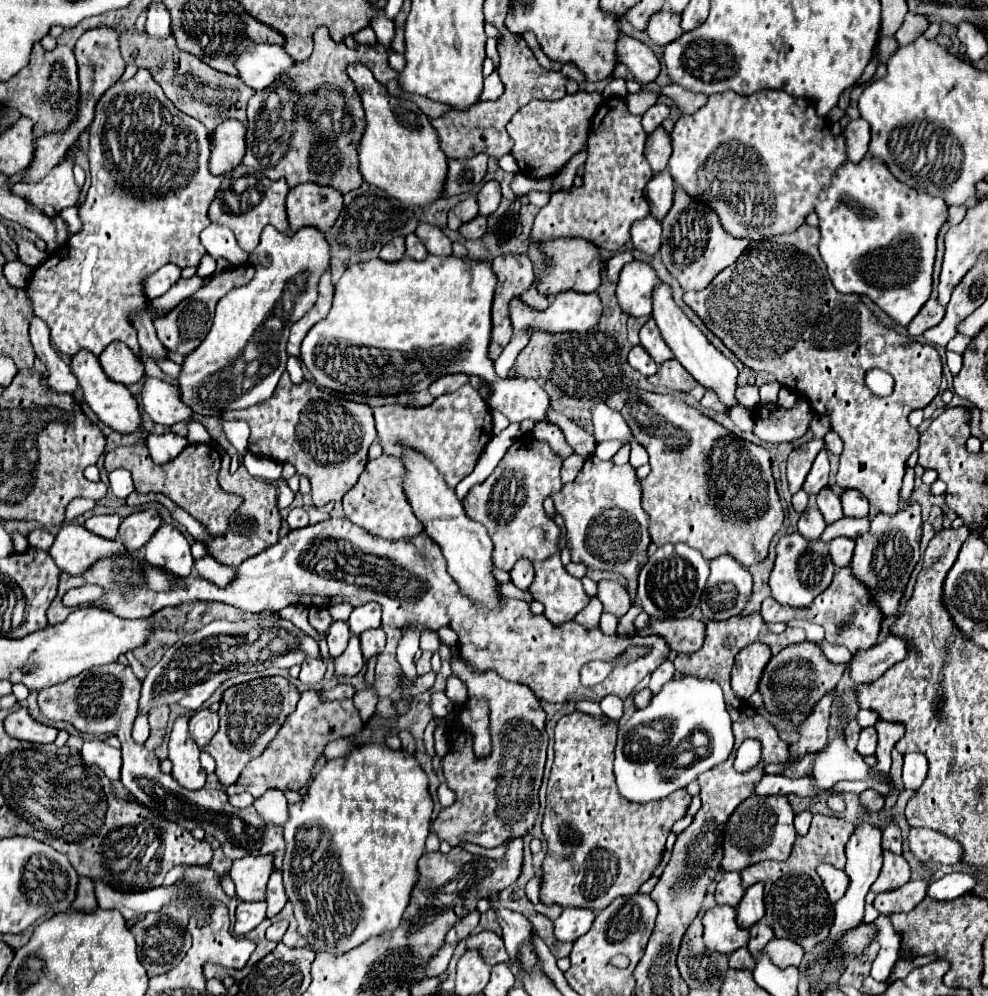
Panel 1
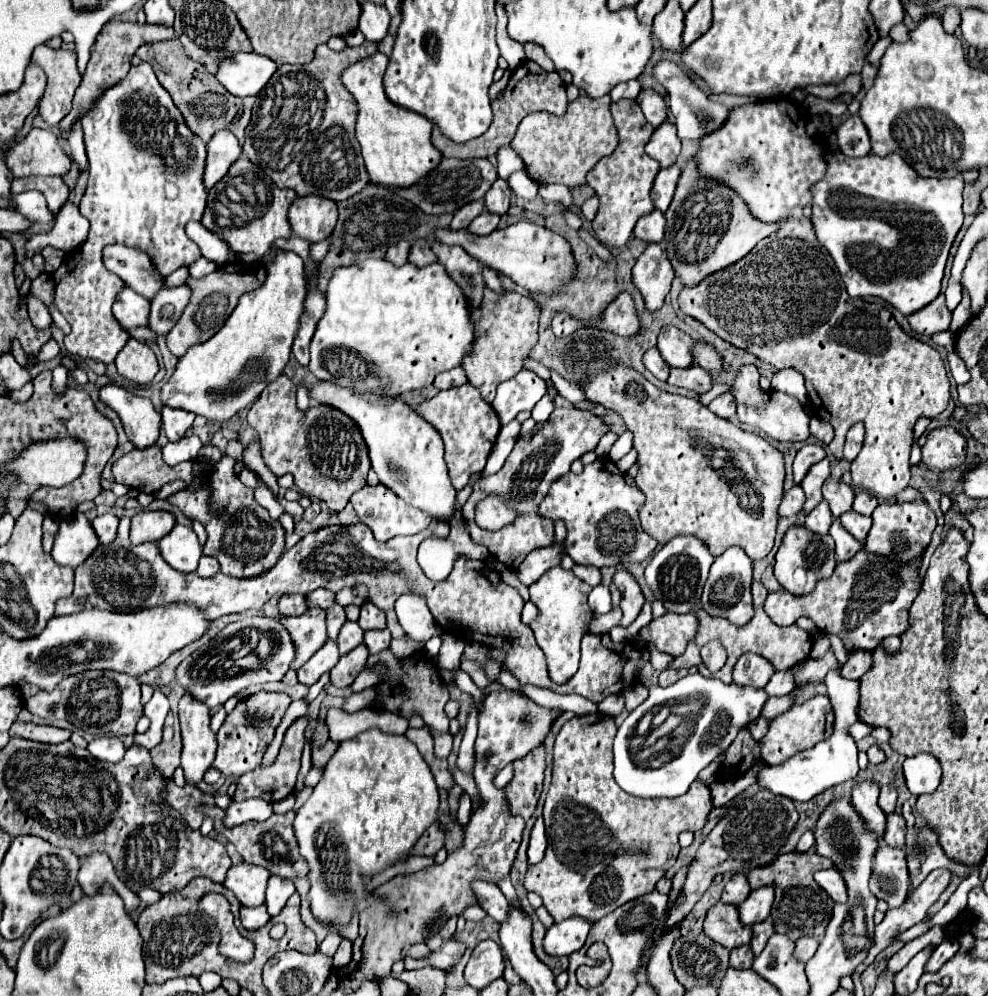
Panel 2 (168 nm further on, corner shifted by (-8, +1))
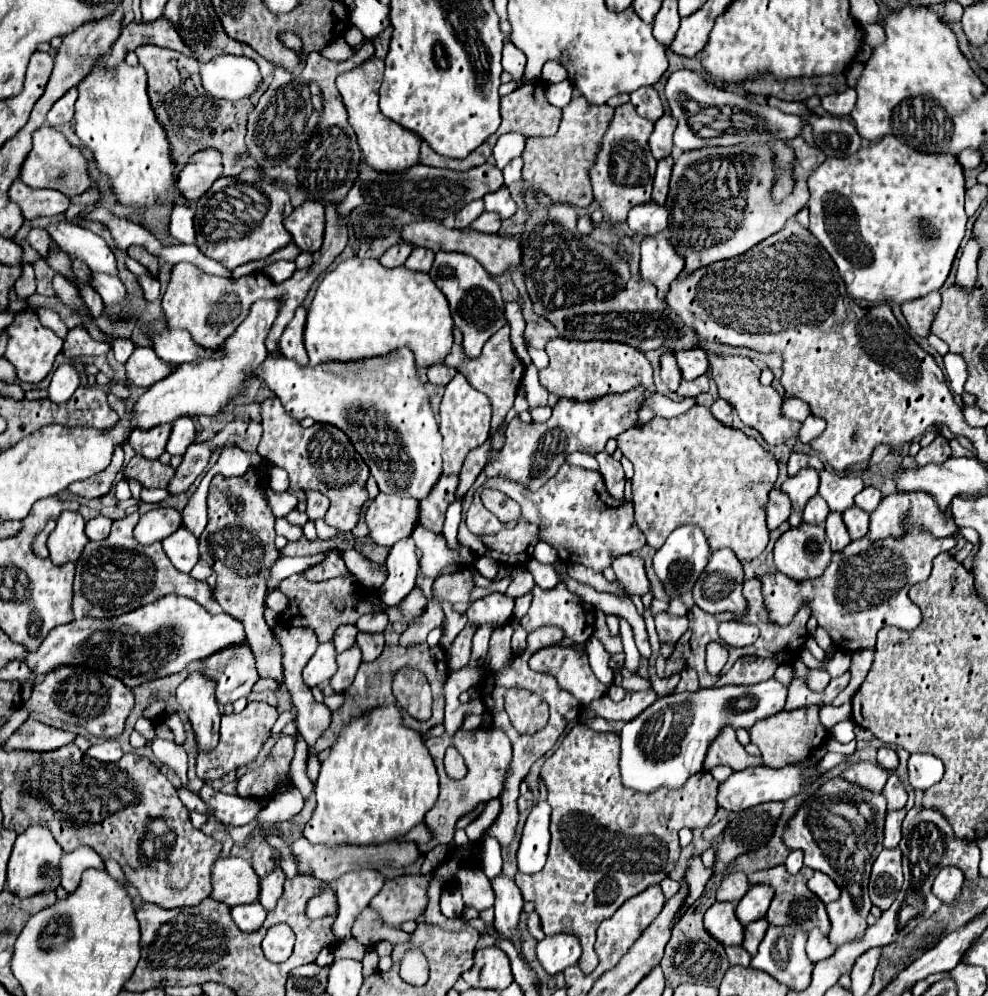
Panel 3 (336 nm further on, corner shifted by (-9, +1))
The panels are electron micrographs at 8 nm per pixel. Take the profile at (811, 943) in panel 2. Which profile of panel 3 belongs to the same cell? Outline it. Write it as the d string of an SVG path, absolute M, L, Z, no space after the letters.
M812 929L808 933L808 943L806 943L806 953L808 953L808 959L812 963L818 963L826 957L830 957L836 949L830 945L828 937L820 933L820 929Z

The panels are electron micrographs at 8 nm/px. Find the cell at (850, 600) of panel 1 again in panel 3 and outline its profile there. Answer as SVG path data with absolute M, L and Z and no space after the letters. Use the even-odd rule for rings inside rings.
M908 529L902 539L870 541L864 537L852 541L844 551L834 553L828 569L812 581L790 581L782 573L764 575L760 581L768 619L776 625L788 625L798 609L808 605L812 617L816 617L818 625L828 631L836 647L848 651L872 649L876 645L876 633L886 625L906 631L918 629L922 613L920 607L910 601L908 589L914 583L926 581L932 569L932 559L942 551L950 551L954 545L956 541L952 537L936 539L928 531ZM894 579L900 579L904 585L892 587L890 583L894 583Z

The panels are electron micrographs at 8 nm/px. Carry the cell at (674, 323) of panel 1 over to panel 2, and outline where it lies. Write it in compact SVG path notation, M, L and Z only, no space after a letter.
M695 341L695 349L693 349L693 357L695 357L695 363L701 365L705 371L709 371L711 375L721 371L721 357L715 353L715 349L707 343L701 343L701 341Z

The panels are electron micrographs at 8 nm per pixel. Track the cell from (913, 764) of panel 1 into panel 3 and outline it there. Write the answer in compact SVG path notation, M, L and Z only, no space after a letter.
M928 753L910 755L910 759L908 759L908 777L910 777L910 785L914 789L926 791L928 787L940 783L942 775L944 775L944 765L938 757L928 755Z

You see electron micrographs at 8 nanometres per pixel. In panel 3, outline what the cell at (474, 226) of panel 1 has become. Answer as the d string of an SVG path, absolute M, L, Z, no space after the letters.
M484 211L476 221L472 221L470 227L476 229L476 231L480 231L480 233L498 233L498 229L500 229L500 217L496 213Z

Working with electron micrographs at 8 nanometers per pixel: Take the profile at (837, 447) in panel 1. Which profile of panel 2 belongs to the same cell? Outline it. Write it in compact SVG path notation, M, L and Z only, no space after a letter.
M855 423L849 433L847 433L847 441L845 441L845 459L853 461L863 445L863 437L865 437L865 427L861 423Z

